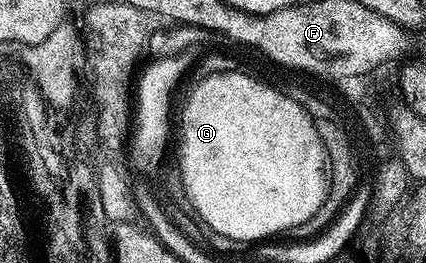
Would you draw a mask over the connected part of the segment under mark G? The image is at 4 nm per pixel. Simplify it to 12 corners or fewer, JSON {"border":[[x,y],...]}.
{"border":[[241,70],[181,108],[181,184],[265,240],[329,190],[307,109]]}

